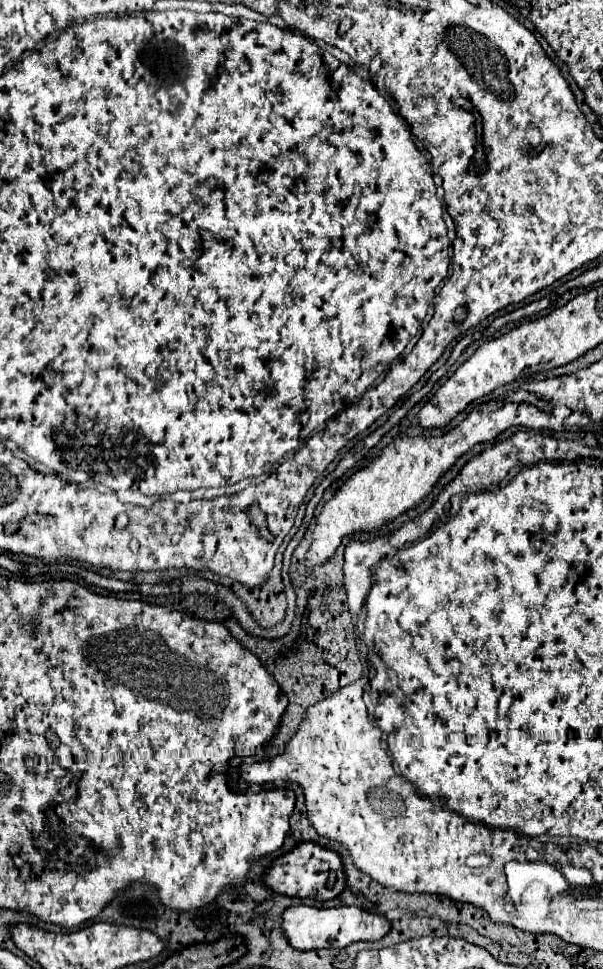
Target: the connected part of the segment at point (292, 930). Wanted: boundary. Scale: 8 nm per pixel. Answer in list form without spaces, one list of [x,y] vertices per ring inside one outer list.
[[[293,905],[287,907],[281,915],[279,927],[287,937],[287,943],[297,951],[313,951],[313,949],[341,949],[353,941],[379,941],[389,929],[389,921],[381,915],[367,913],[359,907],[309,907],[309,905]]]

